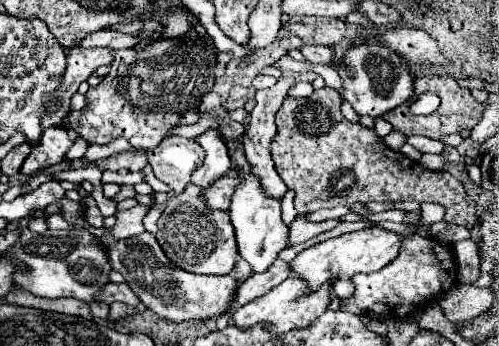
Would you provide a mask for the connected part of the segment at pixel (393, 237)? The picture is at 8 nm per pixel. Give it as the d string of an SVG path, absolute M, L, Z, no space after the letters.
M370 224L364 230L348 232L348 234L324 240L316 246L310 246L304 252L300 252L290 264L298 278L304 278L312 290L318 290L332 276L352 278L356 272L376 272L384 268L388 262L392 262L398 256L400 246L402 246L402 236L398 232L386 230L380 224Z

